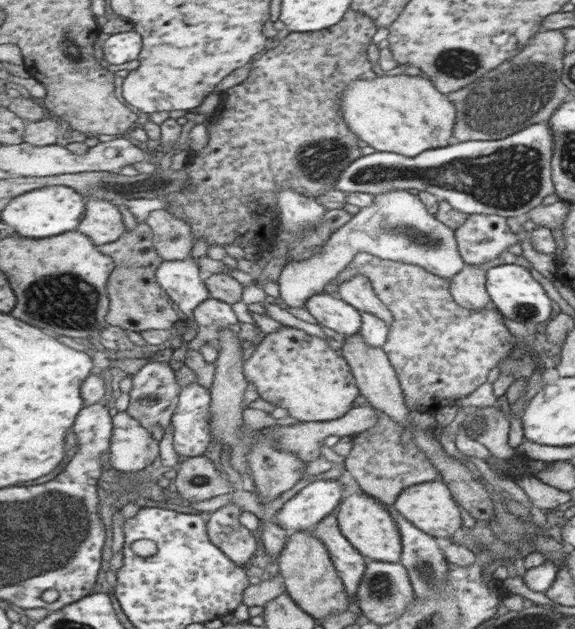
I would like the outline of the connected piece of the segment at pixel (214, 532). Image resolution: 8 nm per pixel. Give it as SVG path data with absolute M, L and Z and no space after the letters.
M231 503L207 515L206 519L209 541L224 551L233 563L244 566L259 545L253 533L241 525L241 515L243 509Z

